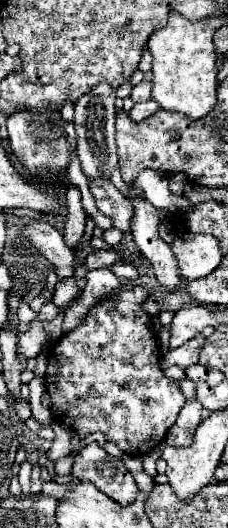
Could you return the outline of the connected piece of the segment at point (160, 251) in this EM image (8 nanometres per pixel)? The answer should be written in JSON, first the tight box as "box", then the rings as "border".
{"box":[130,199,182,291],"border":[[[130,199],[134,205],[134,219],[132,219],[132,237],[138,245],[140,253],[152,263],[152,271],[158,283],[168,289],[176,291],[182,287],[182,277],[178,275],[178,263],[170,245],[160,239],[158,235],[158,209],[148,203],[146,199]]]}

